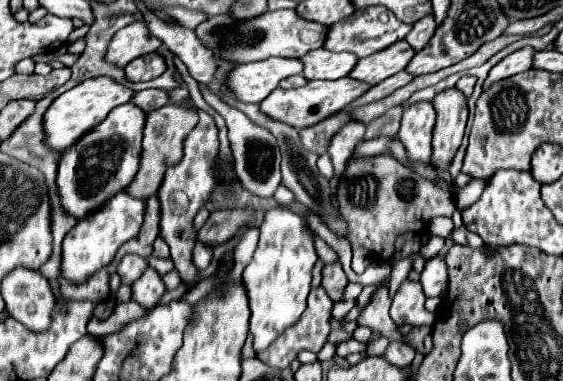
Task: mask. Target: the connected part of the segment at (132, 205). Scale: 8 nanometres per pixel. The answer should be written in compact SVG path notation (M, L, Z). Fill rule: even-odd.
M120 191L98 211L80 219L74 225L74 229L70 229L70 233L66 235L66 239L62 243L62 275L70 281L82 283L98 269L110 265L116 251L126 241L130 241L138 235L138 231L144 223L144 213L146 213L144 199L136 199L136 197L128 195L126 191Z

